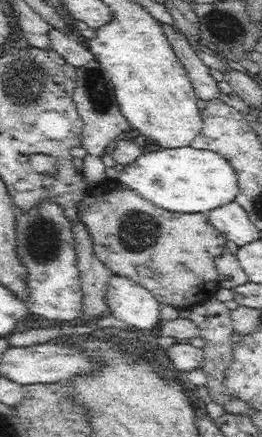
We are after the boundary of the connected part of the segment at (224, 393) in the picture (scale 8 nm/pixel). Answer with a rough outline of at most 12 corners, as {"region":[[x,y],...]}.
{"region":[[214,298],[194,306],[190,320],[206,346],[202,372],[211,402],[241,400],[226,386],[235,365],[231,311]]}

